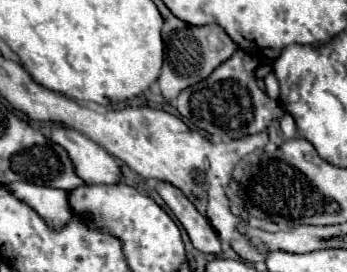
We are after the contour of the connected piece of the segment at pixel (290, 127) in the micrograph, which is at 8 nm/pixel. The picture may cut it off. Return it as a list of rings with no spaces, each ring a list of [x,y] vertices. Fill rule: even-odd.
[[[284,113],[280,117],[280,129],[282,129],[286,139],[294,139],[296,137],[296,125],[294,125],[294,119],[290,117],[290,113]]]

